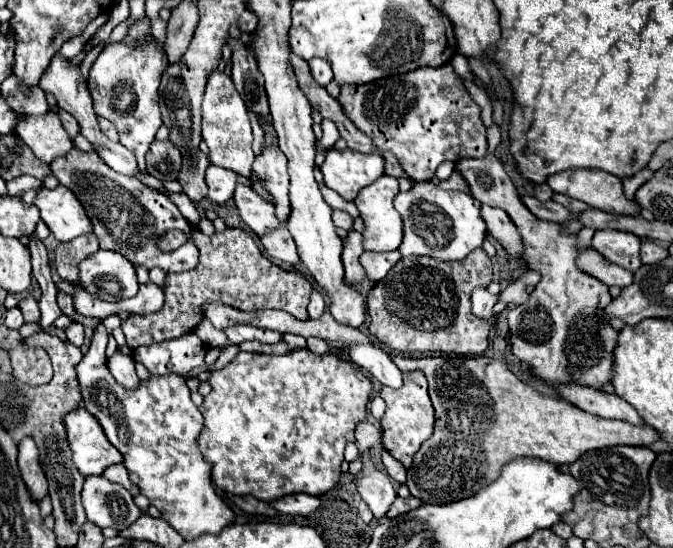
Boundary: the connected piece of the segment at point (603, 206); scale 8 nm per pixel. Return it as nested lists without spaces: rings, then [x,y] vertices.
[[[599,169],[561,171],[549,177],[547,185],[555,193],[579,199],[589,207],[605,213],[629,215],[629,217],[637,217],[641,213],[641,207],[625,197],[621,179]]]

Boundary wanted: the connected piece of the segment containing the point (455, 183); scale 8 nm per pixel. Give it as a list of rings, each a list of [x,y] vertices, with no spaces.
[[[453,173],[447,181],[441,181],[439,187],[445,189],[445,191],[461,191],[461,193],[469,193],[469,187],[465,185],[465,179],[459,177],[459,173]]]

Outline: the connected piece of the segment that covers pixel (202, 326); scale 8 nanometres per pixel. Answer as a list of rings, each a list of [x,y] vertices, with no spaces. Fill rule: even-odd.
[[[207,317],[197,325],[195,333],[197,333],[199,339],[201,339],[205,345],[209,345],[209,347],[219,347],[219,349],[223,349],[223,347],[229,343],[227,335],[225,335],[223,331],[219,331],[219,329],[213,329],[213,327],[209,325],[209,319],[207,319]]]

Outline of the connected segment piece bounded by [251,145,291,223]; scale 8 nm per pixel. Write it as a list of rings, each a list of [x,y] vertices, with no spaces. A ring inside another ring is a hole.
[[[277,145],[263,147],[251,169],[251,183],[261,183],[275,201],[275,217],[287,223],[291,213],[289,203],[289,175],[285,169],[285,155]]]

